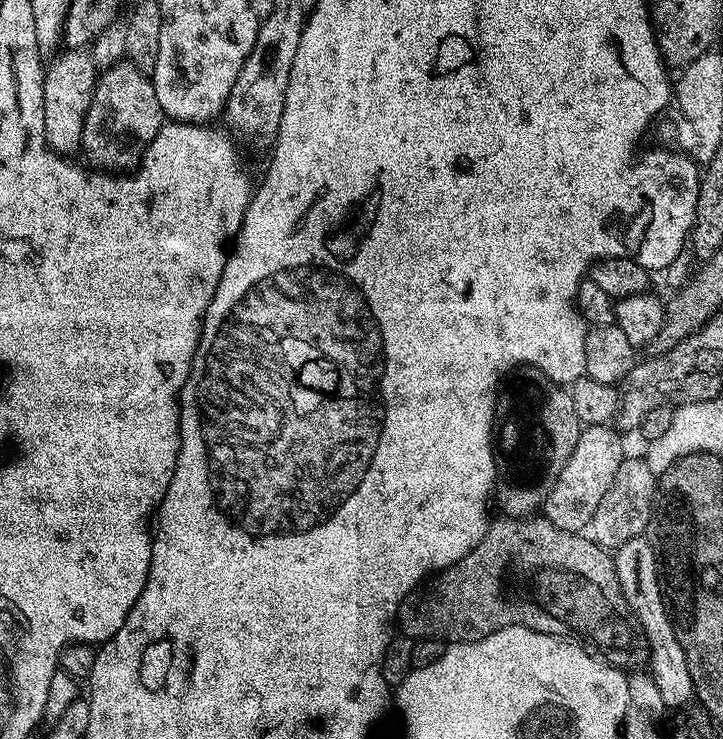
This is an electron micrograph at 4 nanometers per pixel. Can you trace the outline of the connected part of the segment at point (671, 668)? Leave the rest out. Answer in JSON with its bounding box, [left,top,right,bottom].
[614,536,694,709]

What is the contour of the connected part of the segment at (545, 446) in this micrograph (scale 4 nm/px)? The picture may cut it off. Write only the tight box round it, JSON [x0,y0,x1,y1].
[494,366,582,518]

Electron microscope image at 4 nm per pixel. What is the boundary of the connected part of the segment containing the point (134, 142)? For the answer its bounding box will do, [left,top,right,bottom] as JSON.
[80,59,165,174]

